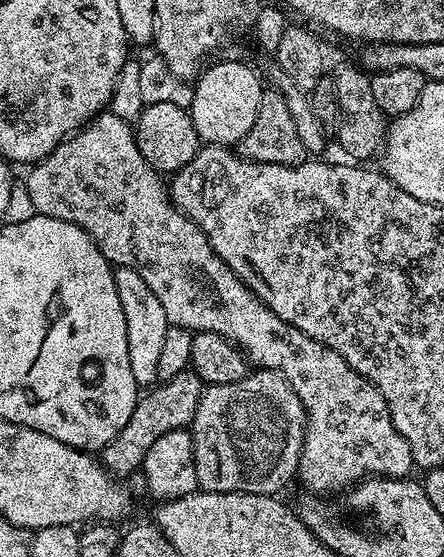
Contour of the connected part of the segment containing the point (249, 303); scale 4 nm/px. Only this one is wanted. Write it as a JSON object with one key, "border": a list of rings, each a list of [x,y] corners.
{"border":[[[110,109],[104,110],[28,171],[31,172],[25,186],[36,215],[57,217],[77,225],[98,245],[112,265],[131,267],[141,273],[141,281],[145,281],[145,285],[153,289],[157,301],[161,301],[170,326],[183,327],[192,333],[217,333],[235,344],[256,368],[278,371],[286,379],[307,414],[297,479],[307,486],[308,492],[327,497],[332,493],[342,493],[368,477],[401,479],[412,474],[409,441],[397,433],[389,417],[385,397],[381,397],[375,386],[353,370],[340,355],[333,353],[333,349],[281,321],[281,317],[269,310],[239,280],[239,276],[233,274],[229,265],[217,257],[203,230],[175,206],[164,176],[153,170],[145,157],[141,157],[132,124],[114,115]]]}

